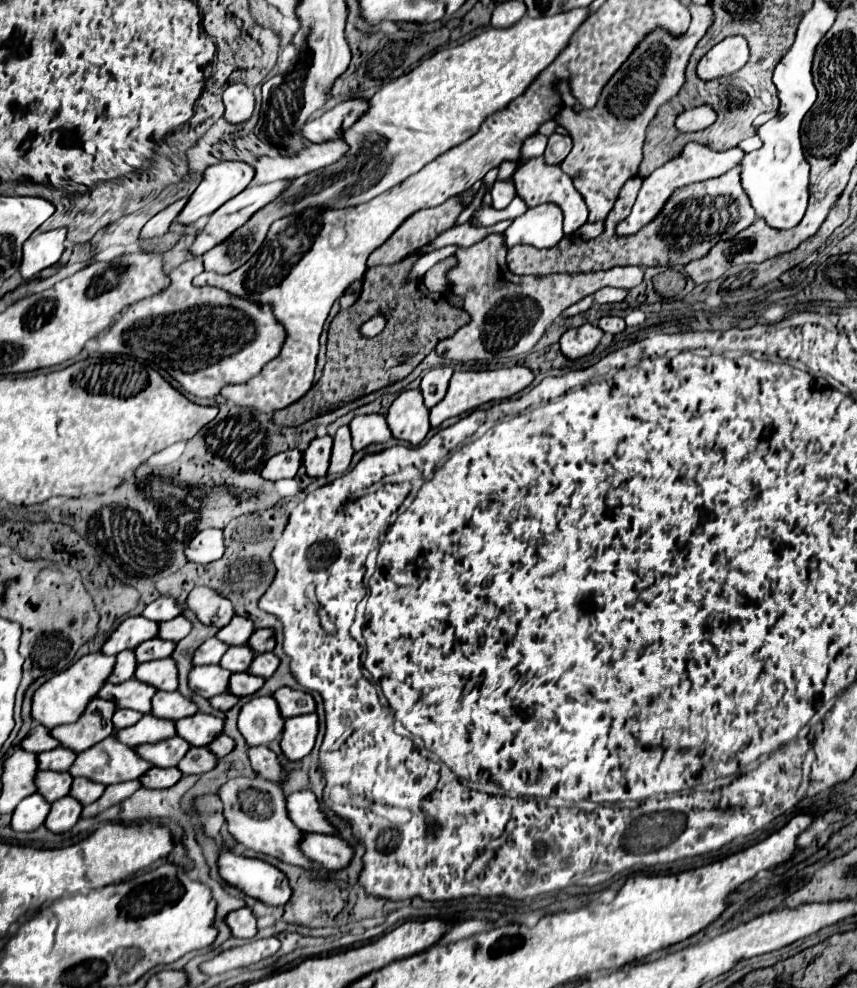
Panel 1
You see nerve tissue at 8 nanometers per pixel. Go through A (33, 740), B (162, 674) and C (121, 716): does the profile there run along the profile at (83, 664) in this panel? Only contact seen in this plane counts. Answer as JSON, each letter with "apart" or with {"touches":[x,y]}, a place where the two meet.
{"A":{"touches":[43,725]},"B":"apart","C":"apart"}

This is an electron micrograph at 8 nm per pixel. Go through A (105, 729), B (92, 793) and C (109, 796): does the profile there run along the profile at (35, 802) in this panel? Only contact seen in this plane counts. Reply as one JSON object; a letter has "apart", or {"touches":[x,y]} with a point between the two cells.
{"A":"apart","B":"apart","C":"apart"}

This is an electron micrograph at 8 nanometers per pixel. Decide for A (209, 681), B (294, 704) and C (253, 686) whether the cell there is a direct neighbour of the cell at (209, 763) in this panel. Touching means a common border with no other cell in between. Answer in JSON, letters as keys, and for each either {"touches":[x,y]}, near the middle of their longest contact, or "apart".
{"A":"apart","B":"apart","C":"apart"}

